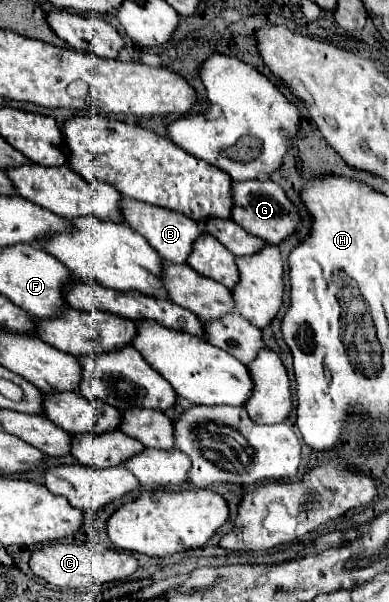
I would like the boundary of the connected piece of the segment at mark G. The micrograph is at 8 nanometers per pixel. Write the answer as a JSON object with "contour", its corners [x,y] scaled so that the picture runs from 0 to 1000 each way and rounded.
{"contour":[[[625,301],[625,304],[599,304],[599,347],[594,347],[594,364],[620,374],[635,387],[697,404],[717,407],[733,394],[753,390],[758,380],[769,377],[769,357],[748,334],[738,331],[733,317],[702,304],[702,301]]]}

